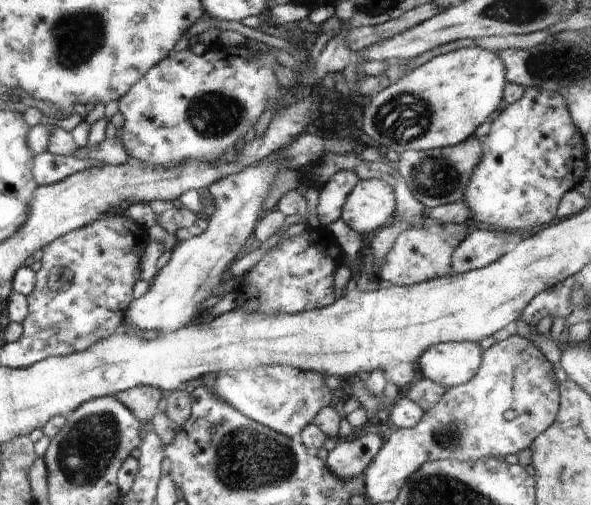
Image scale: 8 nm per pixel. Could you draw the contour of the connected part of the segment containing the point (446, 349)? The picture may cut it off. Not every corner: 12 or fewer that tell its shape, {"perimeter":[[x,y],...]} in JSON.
{"perimeter":[[472,341],[429,346],[422,376],[446,390],[468,382],[483,350]]}

